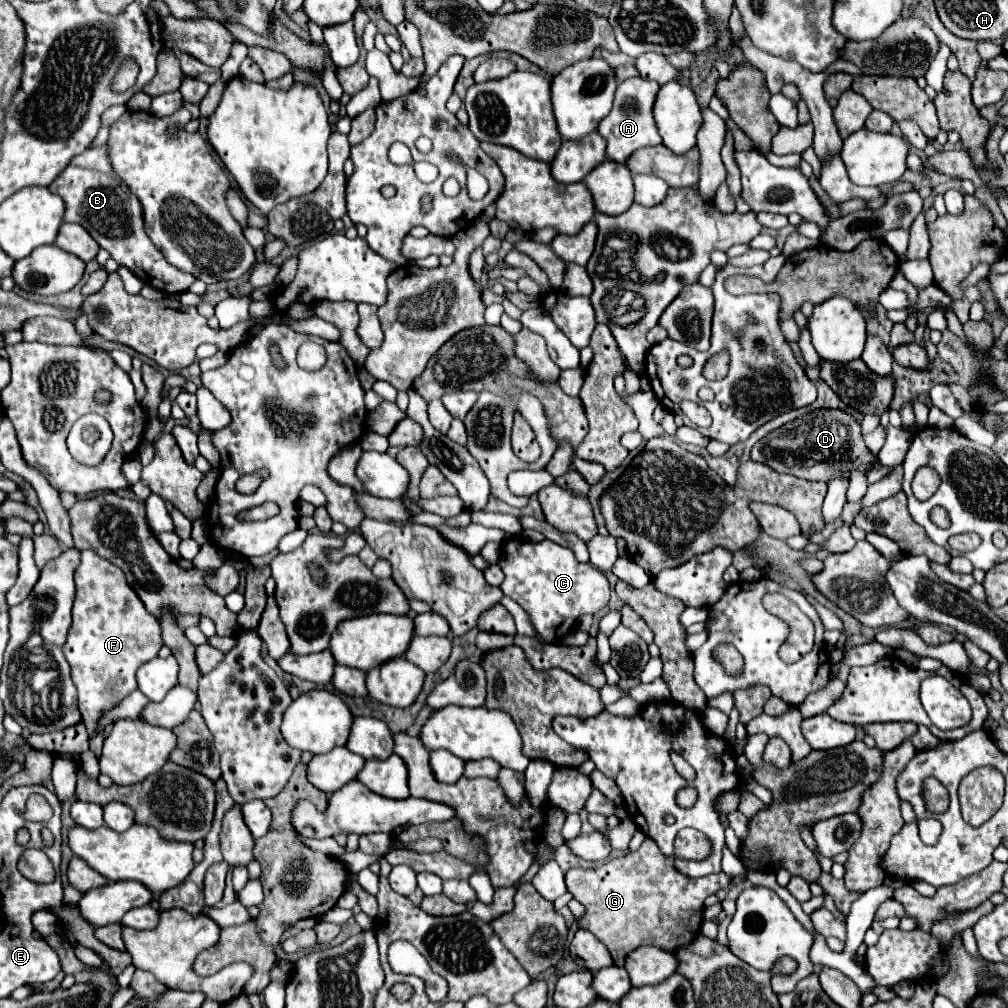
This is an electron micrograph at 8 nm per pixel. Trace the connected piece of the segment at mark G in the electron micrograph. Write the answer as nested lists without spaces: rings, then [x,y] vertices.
[[[646,837],[638,851],[630,851],[628,855],[612,859],[596,869],[570,869],[566,881],[572,895],[586,907],[578,927],[590,931],[602,941],[612,953],[614,965],[624,967],[626,955],[640,945],[654,945],[674,953],[696,939],[702,925],[704,899],[710,893],[728,887],[732,877],[718,873],[688,879],[686,875],[680,875],[680,871],[672,867],[672,859]]]

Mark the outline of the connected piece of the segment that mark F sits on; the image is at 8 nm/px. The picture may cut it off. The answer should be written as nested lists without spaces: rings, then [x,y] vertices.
[[[94,551],[80,553],[80,565],[74,571],[74,583],[76,599],[72,607],[72,627],[68,633],[68,641],[64,645],[64,655],[70,663],[72,681],[78,689],[78,709],[82,713],[82,723],[86,725],[90,739],[94,739],[98,735],[96,727],[102,715],[114,709],[122,699],[126,699],[136,689],[138,667],[158,655],[162,647],[162,631],[158,619],[146,611],[144,603],[140,603],[132,587],[126,583],[124,573],[106,559],[100,559]]]

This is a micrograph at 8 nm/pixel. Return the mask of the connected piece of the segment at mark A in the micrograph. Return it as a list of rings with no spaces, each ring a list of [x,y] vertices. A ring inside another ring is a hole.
[[[626,79],[618,85],[616,89],[616,97],[614,97],[614,107],[608,113],[608,117],[604,117],[598,125],[598,133],[608,141],[608,159],[616,161],[616,163],[626,163],[628,157],[646,145],[660,145],[662,137],[658,135],[658,127],[652,115],[652,107],[656,101],[656,95],[660,91],[660,85],[656,81],[648,81],[648,79],[640,79],[642,85],[640,89],[632,89],[632,79]]]

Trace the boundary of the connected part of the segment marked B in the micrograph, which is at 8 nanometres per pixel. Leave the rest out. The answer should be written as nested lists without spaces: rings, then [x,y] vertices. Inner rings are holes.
[[[108,145],[90,147],[88,151],[72,159],[72,163],[56,177],[56,181],[48,189],[60,195],[66,203],[64,221],[80,223],[84,229],[88,229],[96,243],[106,249],[118,265],[124,265],[132,273],[136,273],[142,283],[152,285],[164,293],[184,293],[196,281],[194,275],[168,265],[164,255],[146,235],[144,219],[140,217],[140,201],[136,199],[136,195],[132,195],[132,191],[128,191],[128,185],[122,183],[122,179],[112,171]]]

